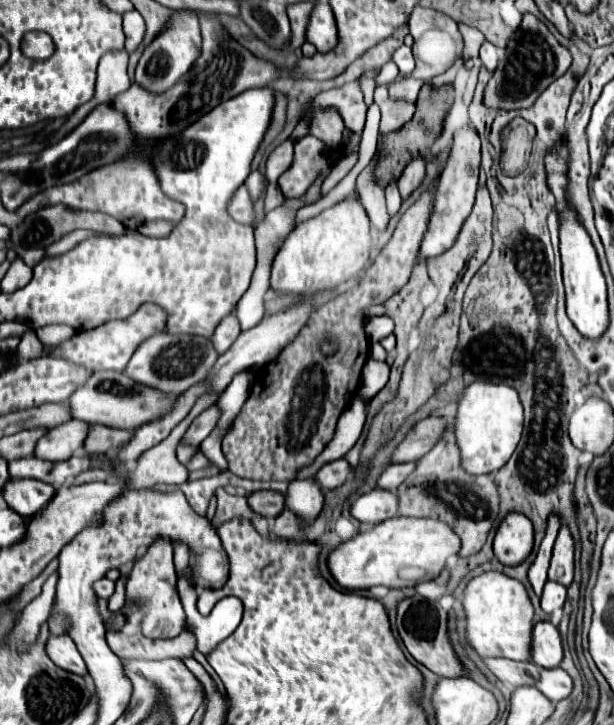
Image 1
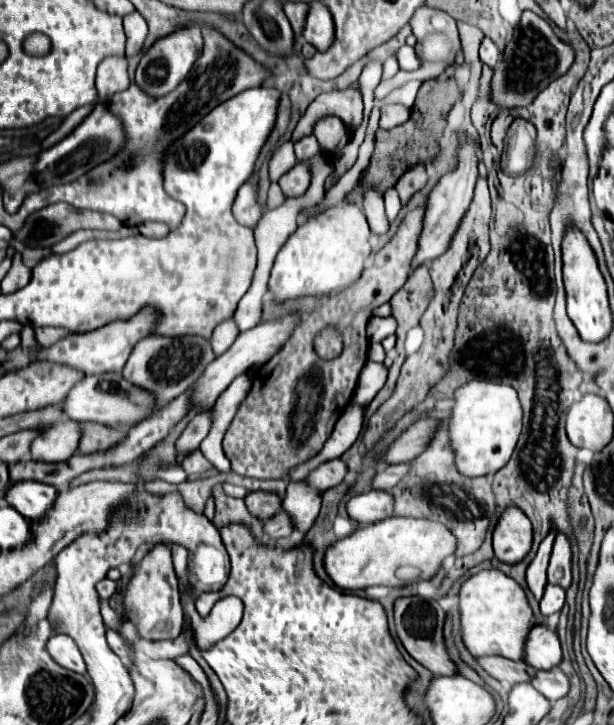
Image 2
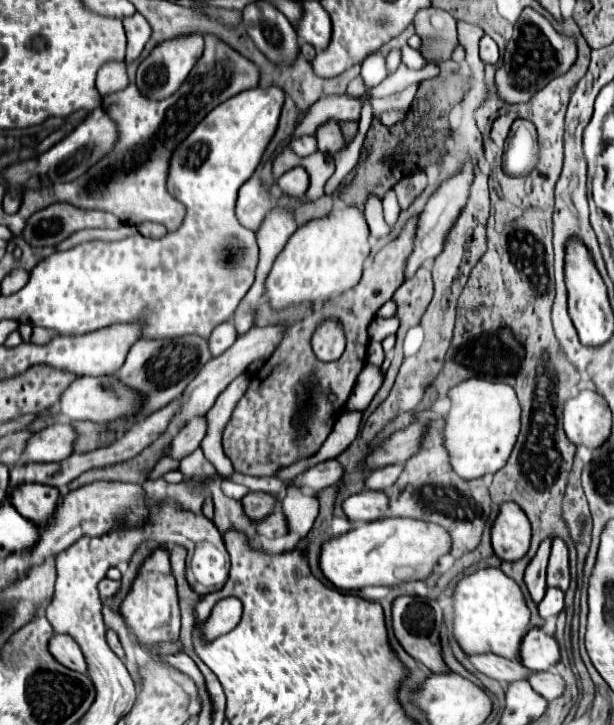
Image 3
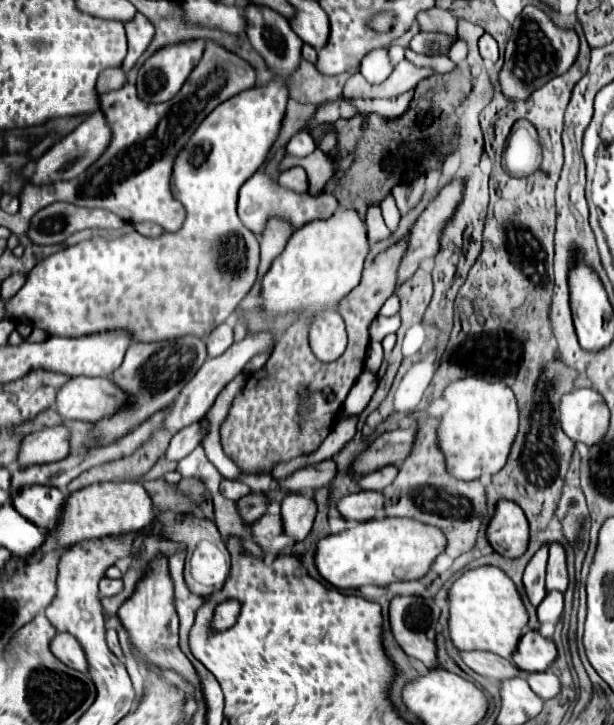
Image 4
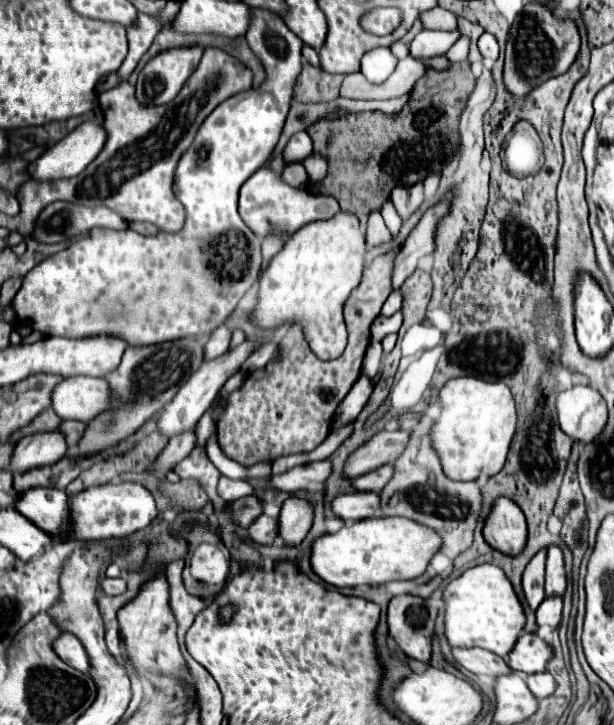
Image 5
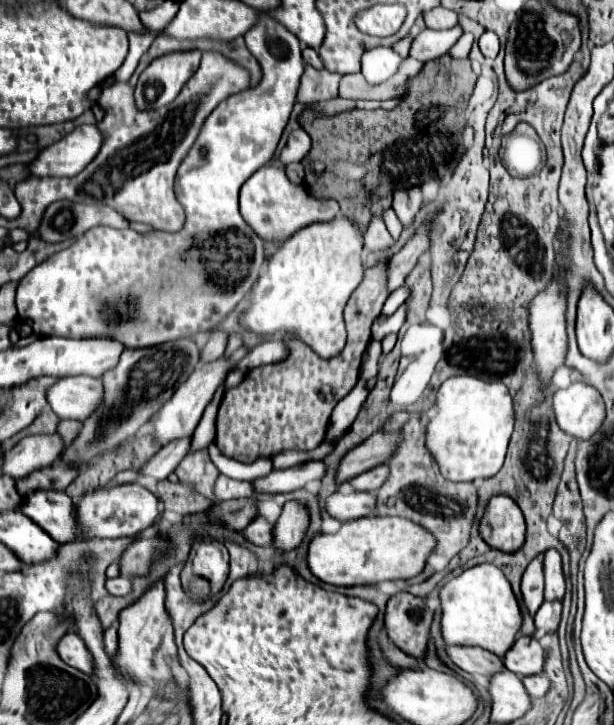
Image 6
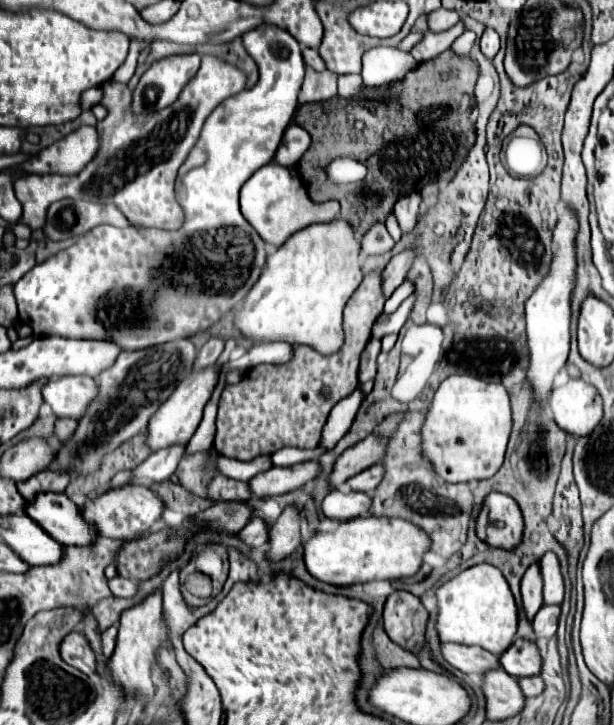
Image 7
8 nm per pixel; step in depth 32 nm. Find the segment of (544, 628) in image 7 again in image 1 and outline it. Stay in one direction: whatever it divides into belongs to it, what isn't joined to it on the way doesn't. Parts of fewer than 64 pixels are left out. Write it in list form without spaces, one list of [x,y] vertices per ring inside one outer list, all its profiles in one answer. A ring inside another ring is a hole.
[[[546,582],[544,594],[542,594],[542,610],[546,614],[552,614],[556,608],[562,608],[566,602],[566,588],[558,582]]]

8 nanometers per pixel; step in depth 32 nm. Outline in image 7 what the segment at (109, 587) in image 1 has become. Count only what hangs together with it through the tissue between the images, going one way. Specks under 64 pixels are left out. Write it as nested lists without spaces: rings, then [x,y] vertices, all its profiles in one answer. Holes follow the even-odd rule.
[[[120,576],[112,578],[112,580],[108,582],[108,586],[110,586],[112,594],[118,596],[118,598],[132,598],[132,596],[138,592],[138,584],[136,584],[136,582],[126,580],[126,578],[120,578]]]

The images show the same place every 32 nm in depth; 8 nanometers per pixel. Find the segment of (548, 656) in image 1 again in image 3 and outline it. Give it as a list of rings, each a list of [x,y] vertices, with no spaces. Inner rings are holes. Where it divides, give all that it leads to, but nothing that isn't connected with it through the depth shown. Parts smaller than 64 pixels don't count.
[[[532,628],[524,636],[518,654],[518,662],[524,664],[524,668],[534,672],[550,670],[558,660],[560,660],[560,652],[554,636],[544,634],[540,628]]]

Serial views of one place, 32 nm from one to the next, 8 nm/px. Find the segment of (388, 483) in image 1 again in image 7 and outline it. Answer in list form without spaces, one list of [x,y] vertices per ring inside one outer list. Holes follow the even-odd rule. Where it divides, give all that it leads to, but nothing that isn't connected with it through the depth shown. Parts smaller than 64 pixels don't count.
[[[374,464],[372,468],[366,468],[366,470],[358,472],[356,476],[348,478],[346,484],[348,484],[352,490],[356,490],[356,492],[366,492],[366,494],[370,494],[370,492],[374,492],[374,488],[380,484],[382,474],[384,474],[384,468],[382,468],[380,464]]]

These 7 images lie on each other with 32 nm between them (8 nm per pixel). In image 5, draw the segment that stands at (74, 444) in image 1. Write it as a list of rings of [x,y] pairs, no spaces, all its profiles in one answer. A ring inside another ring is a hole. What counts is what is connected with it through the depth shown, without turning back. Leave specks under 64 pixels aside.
[[[60,430],[32,434],[16,444],[6,470],[12,474],[24,474],[32,468],[50,466],[58,462],[64,454],[66,454],[66,442]]]

